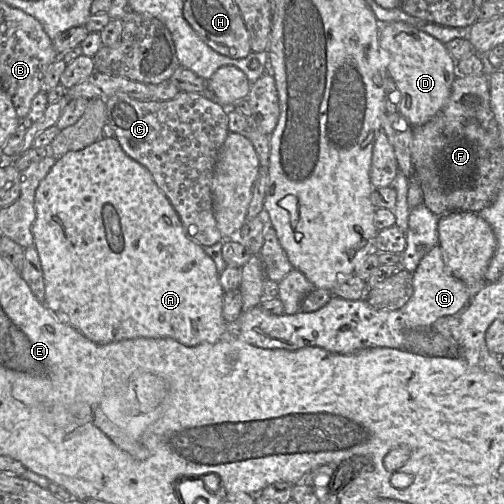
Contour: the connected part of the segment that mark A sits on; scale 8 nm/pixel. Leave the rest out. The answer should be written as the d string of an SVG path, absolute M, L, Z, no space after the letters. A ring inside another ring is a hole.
M101 138L82 150L68 152L58 159L36 190L35 211L33 238L44 273L44 304L54 316L66 316L67 323L90 341L96 344L109 344L139 337L169 337L185 346L196 346L217 342L230 333L232 326L225 321L222 313L225 292L214 260L205 253L203 246L187 236L179 215L150 172L130 158L116 138Z

